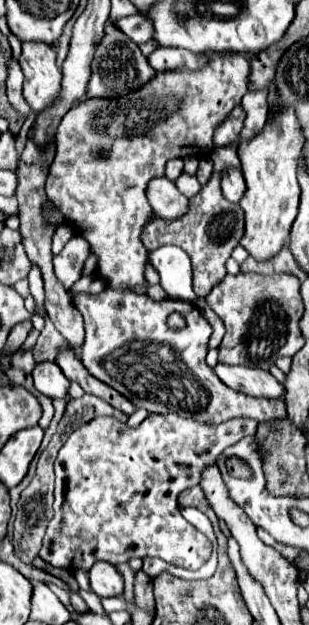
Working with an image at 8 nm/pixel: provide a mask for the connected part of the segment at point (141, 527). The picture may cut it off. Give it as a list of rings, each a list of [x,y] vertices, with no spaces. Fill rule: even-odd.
[[[150,413],[138,427],[128,427],[126,423],[106,415],[94,417],[92,421],[84,423],[82,427],[72,431],[54,463],[54,517],[48,525],[40,557],[52,567],[68,571],[90,571],[96,561],[118,565],[130,561],[132,557],[160,557],[184,569],[200,569],[210,559],[212,543],[182,517],[176,497],[184,489],[198,485],[202,469],[216,465],[220,453],[226,447],[236,445],[246,435],[254,435],[256,425],[258,421],[246,417],[236,417],[218,425],[206,425],[174,413]]]

